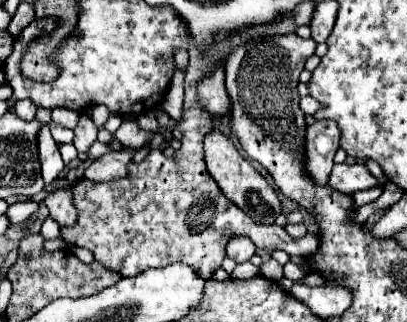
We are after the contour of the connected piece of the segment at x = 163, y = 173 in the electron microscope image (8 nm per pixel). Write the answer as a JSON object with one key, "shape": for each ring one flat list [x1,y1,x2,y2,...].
{"shape":[[188,109,182,115,180,131,182,131,182,145,178,151,174,151,170,157,164,153,164,149,152,149,148,157,138,165,130,163,130,175,118,181,110,183,92,183,92,181,78,181,74,185,74,207,78,209,78,221,72,227,60,227,60,237,74,247,86,247,94,253,94,259,102,265,120,271,122,277,134,277,140,271,152,269,152,267,166,267,170,263,182,261,194,267,204,279,210,279,212,271,218,269,226,257,226,243,230,237,248,237,254,241,256,247,264,251,282,249,288,255,300,255,308,257,318,247,318,235,308,233,300,239,292,239,284,227,278,225,260,225,250,219,240,207,236,207,230,199,226,199,216,185,216,181,208,175,204,165,204,151,202,151,202,139,214,129,210,113,202,109]]}

